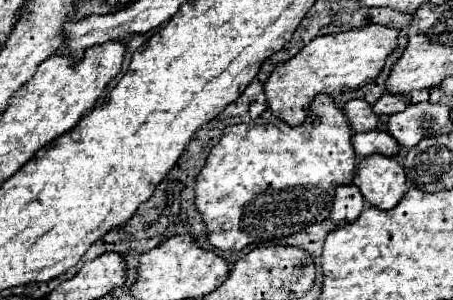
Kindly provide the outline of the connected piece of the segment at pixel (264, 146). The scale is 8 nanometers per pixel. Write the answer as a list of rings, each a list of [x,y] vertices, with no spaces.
[[[328,94],[316,96],[308,122],[300,126],[288,126],[274,116],[258,118],[250,124],[228,126],[196,180],[196,208],[208,226],[210,244],[224,252],[238,252],[248,244],[282,238],[310,224],[324,222],[332,210],[338,184],[350,184],[354,178],[356,154],[350,138],[352,126],[342,108],[336,106],[334,98]]]

